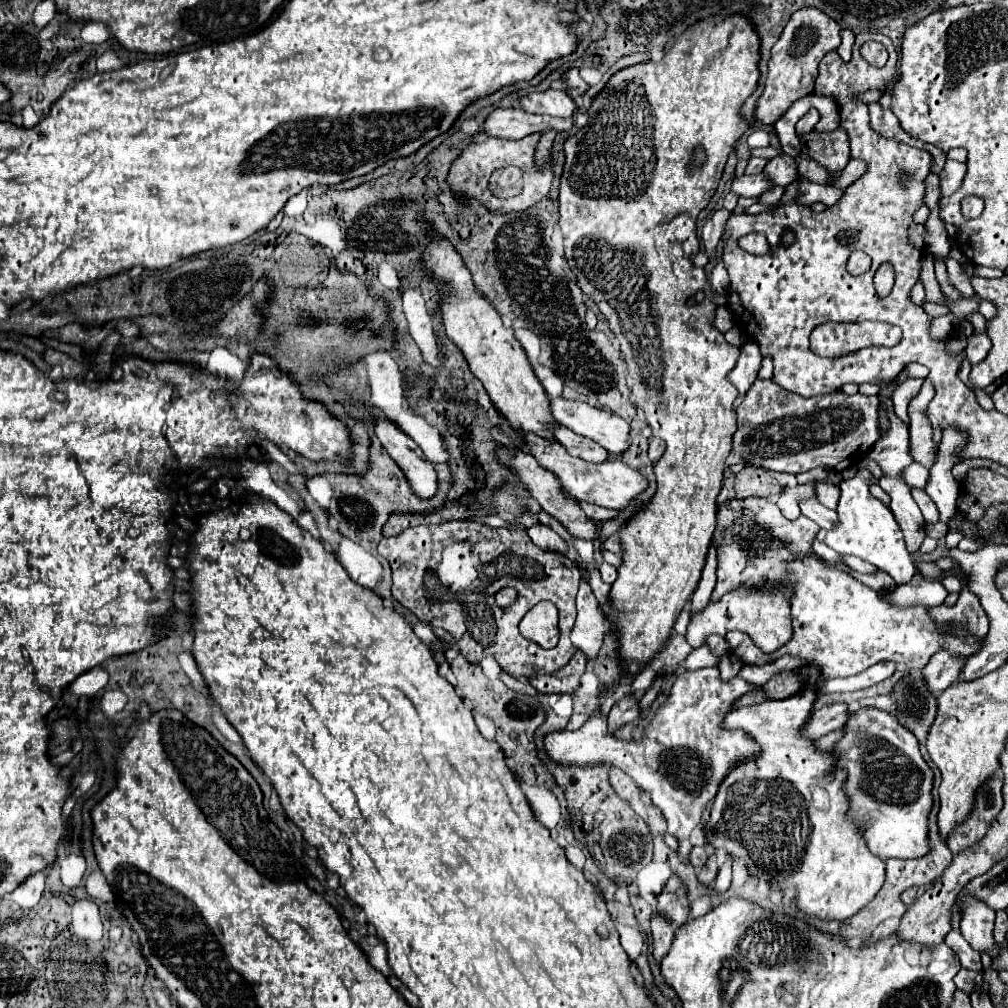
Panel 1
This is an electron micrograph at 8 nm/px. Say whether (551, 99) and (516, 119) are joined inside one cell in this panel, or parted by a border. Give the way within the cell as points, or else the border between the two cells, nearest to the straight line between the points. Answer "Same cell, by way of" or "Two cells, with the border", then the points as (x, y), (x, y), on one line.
Two cells, with the border (515, 106), (523, 109), (523, 111), (527, 113), (562, 118), (572, 118)

